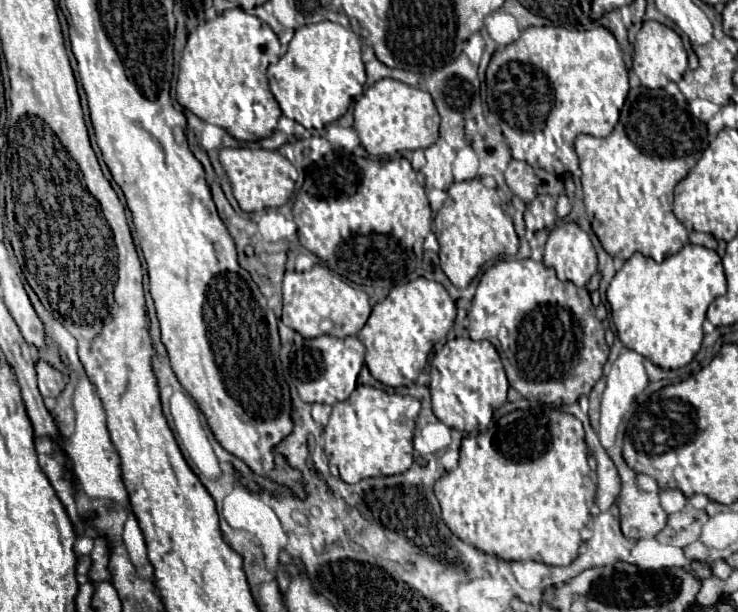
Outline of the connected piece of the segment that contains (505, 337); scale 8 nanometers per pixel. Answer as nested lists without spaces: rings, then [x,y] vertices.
[[[499,260],[479,280],[473,306],[469,310],[471,340],[489,340],[503,356],[509,384],[529,402],[543,402],[549,406],[573,404],[579,396],[587,396],[603,374],[603,364],[609,356],[601,320],[595,316],[585,286],[575,286],[569,280],[559,280],[555,270],[545,268],[543,262],[527,260]]]

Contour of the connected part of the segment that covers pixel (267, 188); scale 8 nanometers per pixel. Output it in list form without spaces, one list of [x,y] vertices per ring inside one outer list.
[[[221,148],[219,160],[233,186],[233,196],[237,198],[243,212],[259,212],[263,208],[283,206],[289,200],[289,196],[293,194],[295,182],[292,178],[298,176],[298,172],[293,164],[277,150]]]

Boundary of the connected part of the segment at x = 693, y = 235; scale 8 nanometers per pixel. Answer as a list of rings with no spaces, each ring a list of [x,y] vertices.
[[[689,232],[689,242],[697,244],[697,246],[705,246],[705,248],[717,248],[717,240],[711,234],[703,234],[703,232]]]

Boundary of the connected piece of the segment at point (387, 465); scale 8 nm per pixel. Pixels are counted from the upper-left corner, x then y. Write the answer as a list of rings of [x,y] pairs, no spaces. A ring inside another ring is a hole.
[[[357,386],[347,402],[337,402],[323,430],[323,438],[325,454],[337,466],[341,480],[357,484],[363,478],[407,472],[413,464],[413,430],[419,408],[421,404],[413,396],[387,394],[373,386]]]

